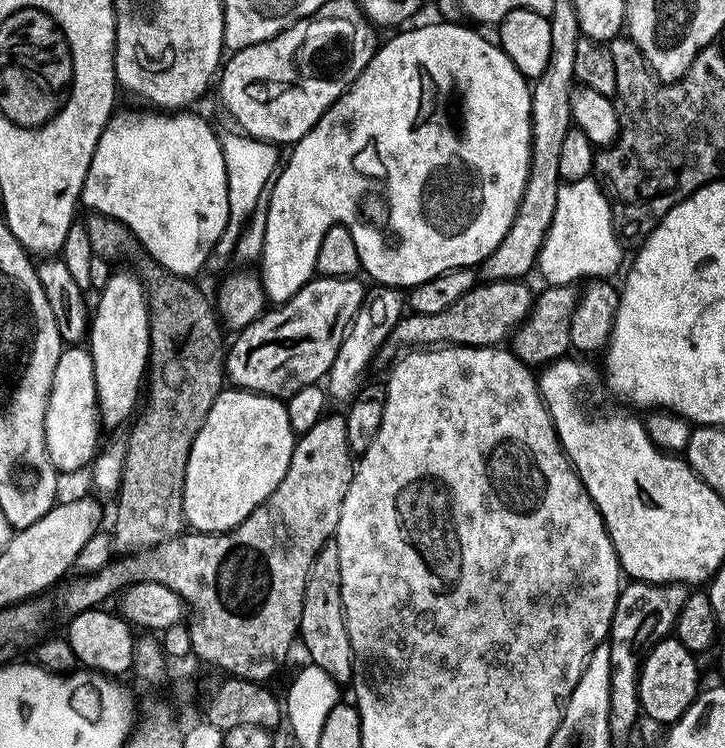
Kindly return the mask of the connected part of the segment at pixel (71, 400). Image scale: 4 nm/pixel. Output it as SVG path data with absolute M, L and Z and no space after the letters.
M68 346L61 351L58 366L54 366L54 382L48 395L44 429L50 462L56 467L57 473L87 469L95 460L102 444L102 421L94 378L94 362L87 347Z

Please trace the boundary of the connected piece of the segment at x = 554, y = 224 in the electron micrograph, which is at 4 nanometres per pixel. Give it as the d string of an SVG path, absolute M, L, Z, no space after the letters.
M592 178L561 183L558 206L554 206L550 230L544 236L536 259L536 268L544 275L543 283L575 285L576 280L585 278L615 277L624 260L623 251L612 225L612 206L599 183Z

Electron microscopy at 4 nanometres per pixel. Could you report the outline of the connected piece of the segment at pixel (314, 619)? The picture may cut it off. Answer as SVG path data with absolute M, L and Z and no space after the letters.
M329 542L322 546L322 550L314 558L312 569L306 582L306 594L302 602L302 618L300 619L299 639L304 639L304 648L308 651L307 659L316 664L330 678L334 678L336 683L344 686L352 679L352 647L350 638L346 630L344 621L344 611L342 610L342 562L338 562L338 546L335 542Z

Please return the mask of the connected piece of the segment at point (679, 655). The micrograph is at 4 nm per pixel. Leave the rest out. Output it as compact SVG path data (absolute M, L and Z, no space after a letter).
M674 638L660 640L644 657L640 668L638 694L640 695L640 711L645 717L657 720L663 726L671 726L686 714L686 710L696 701L701 691L700 668L696 665L697 657L682 642Z

